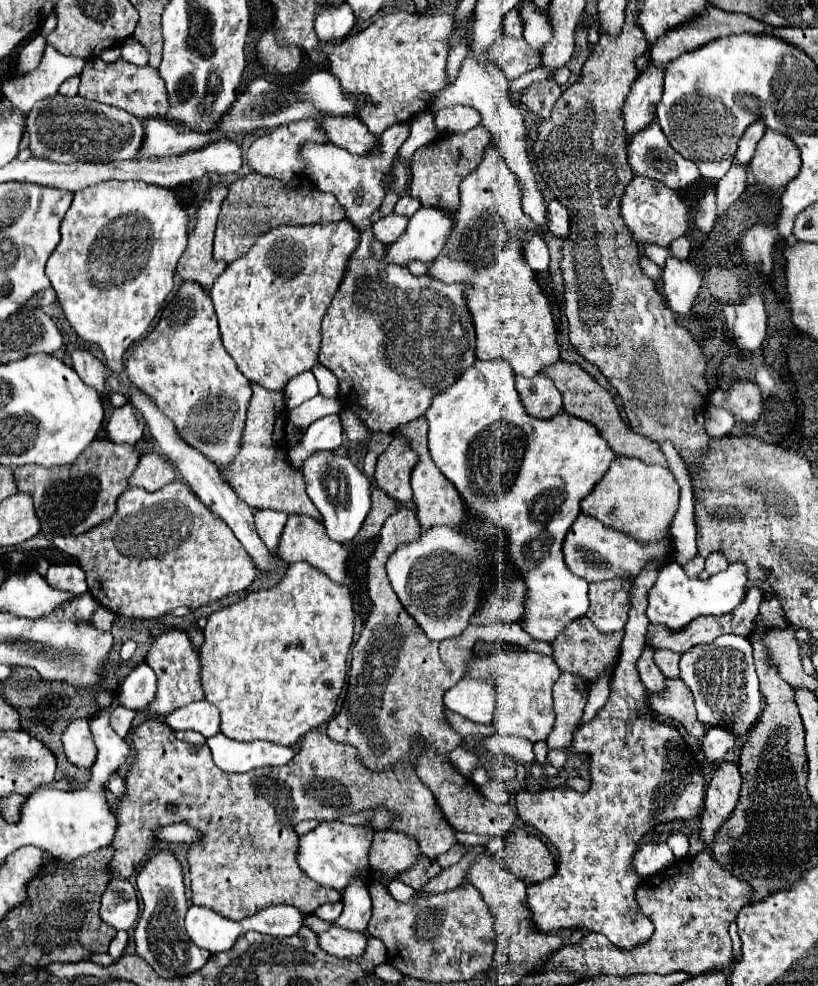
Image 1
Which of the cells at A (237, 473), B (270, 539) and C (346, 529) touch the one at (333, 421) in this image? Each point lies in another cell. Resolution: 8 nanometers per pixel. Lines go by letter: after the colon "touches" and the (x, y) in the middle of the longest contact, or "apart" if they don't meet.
A: touches (286, 464)
B: apart
C: touches (312, 456)

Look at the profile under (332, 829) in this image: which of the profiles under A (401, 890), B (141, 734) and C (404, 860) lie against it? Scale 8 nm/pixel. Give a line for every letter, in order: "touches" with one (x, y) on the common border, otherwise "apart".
A: apart
B: touches (308, 875)
C: touches (369, 850)

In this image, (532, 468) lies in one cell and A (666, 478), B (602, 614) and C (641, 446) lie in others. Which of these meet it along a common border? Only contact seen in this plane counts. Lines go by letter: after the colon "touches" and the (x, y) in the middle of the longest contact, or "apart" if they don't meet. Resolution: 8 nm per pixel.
A: touches (596, 483)
B: touches (588, 598)
C: touches (595, 427)

